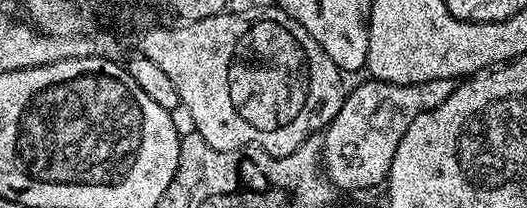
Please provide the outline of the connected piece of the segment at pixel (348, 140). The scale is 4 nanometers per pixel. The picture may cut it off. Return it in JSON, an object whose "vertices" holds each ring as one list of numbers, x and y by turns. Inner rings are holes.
{"vertices":[[451,78,427,80,423,84,391,84,368,80,345,95,345,103,329,121,321,138,321,164,334,187,341,190,369,190,389,177,395,148,411,120,425,110,435,108,455,92,457,82]]}

